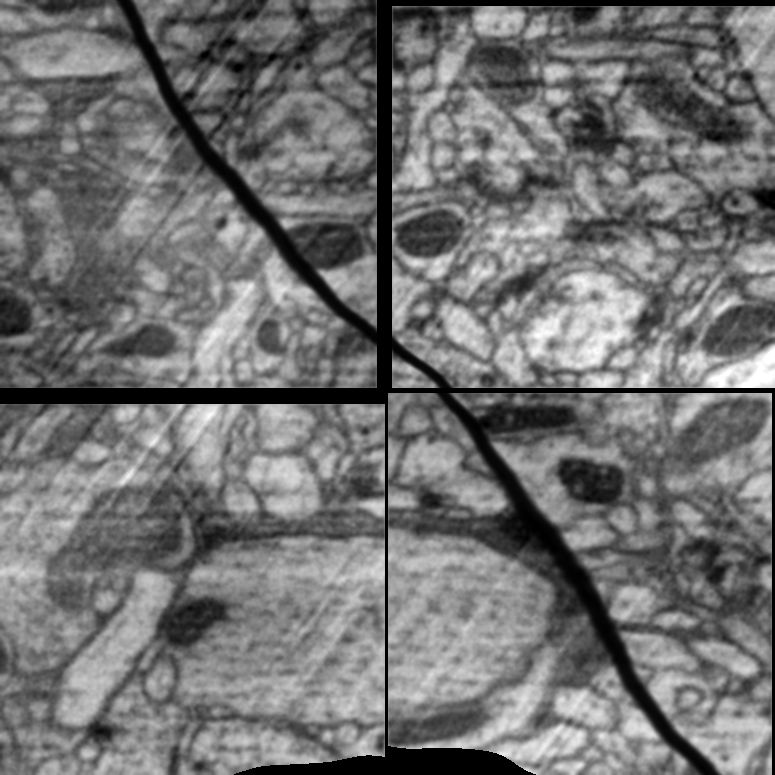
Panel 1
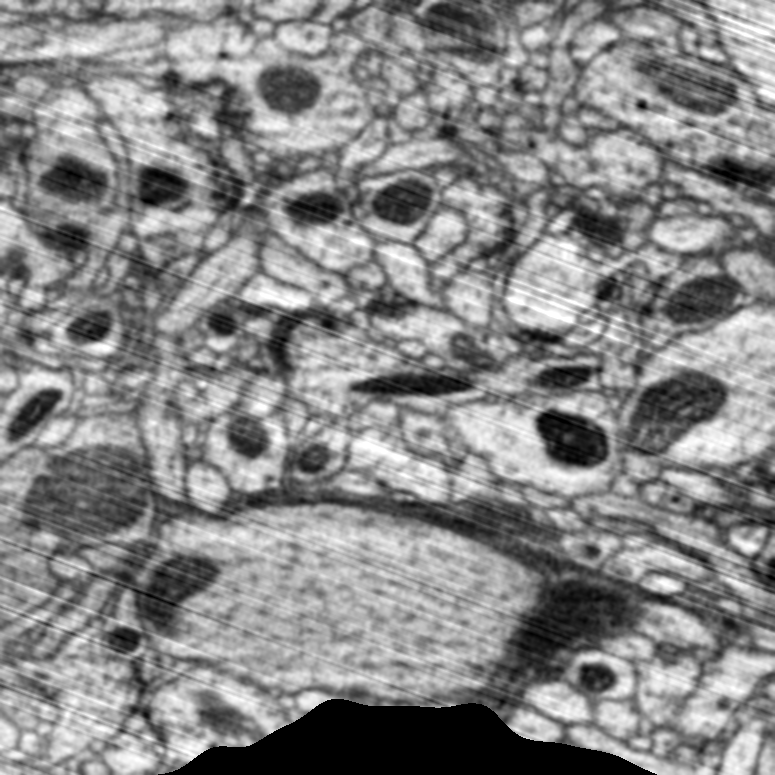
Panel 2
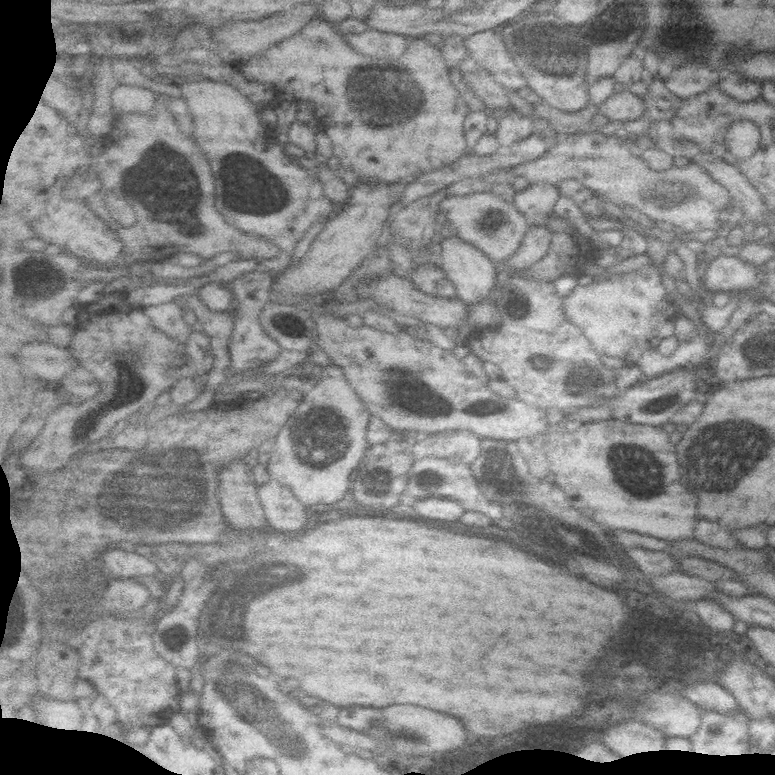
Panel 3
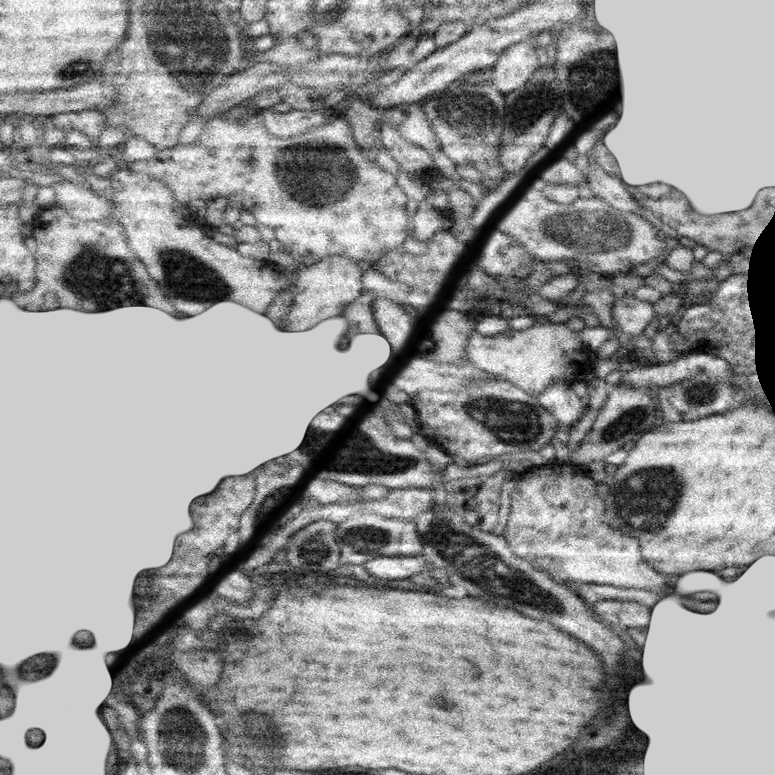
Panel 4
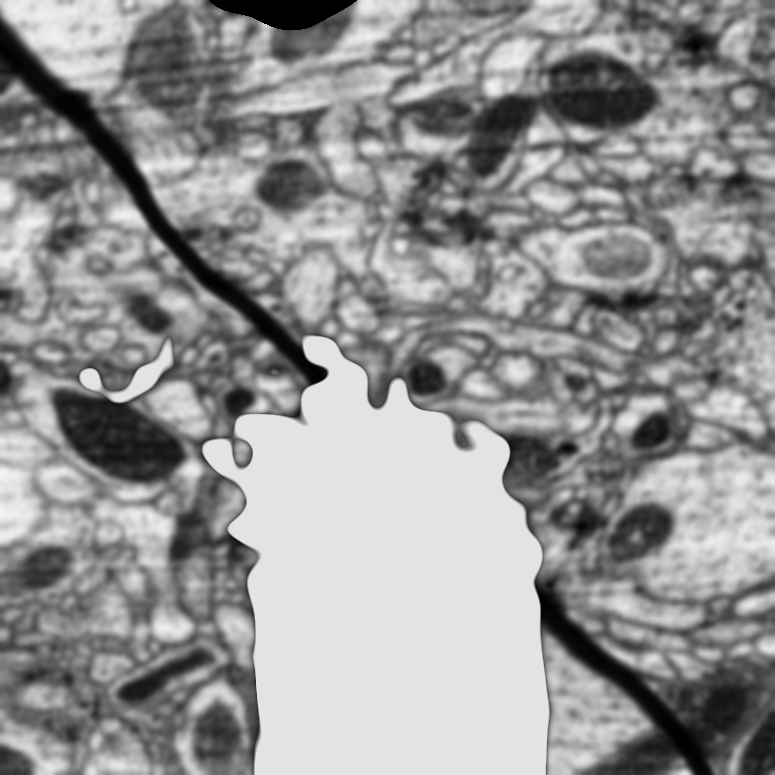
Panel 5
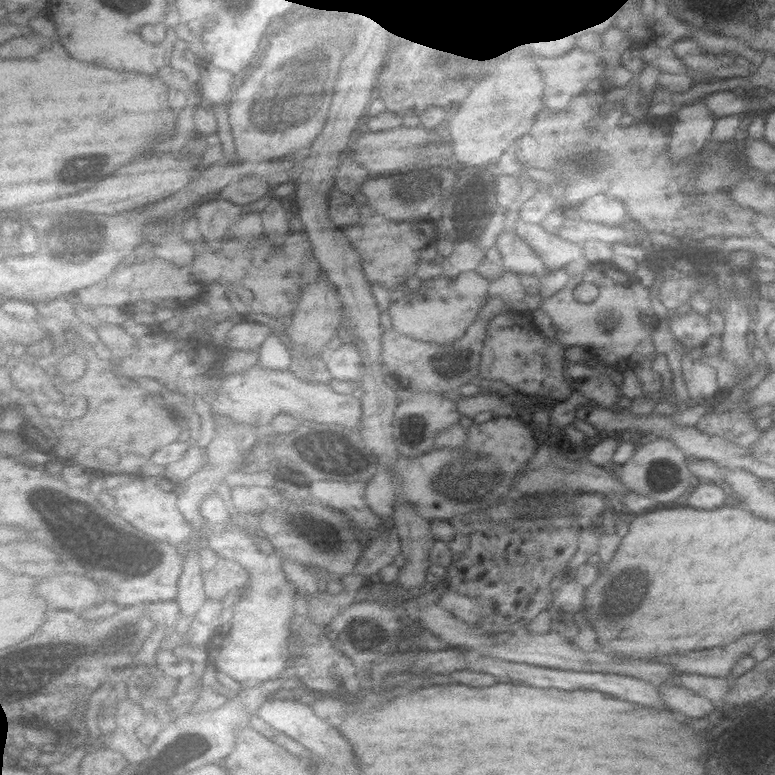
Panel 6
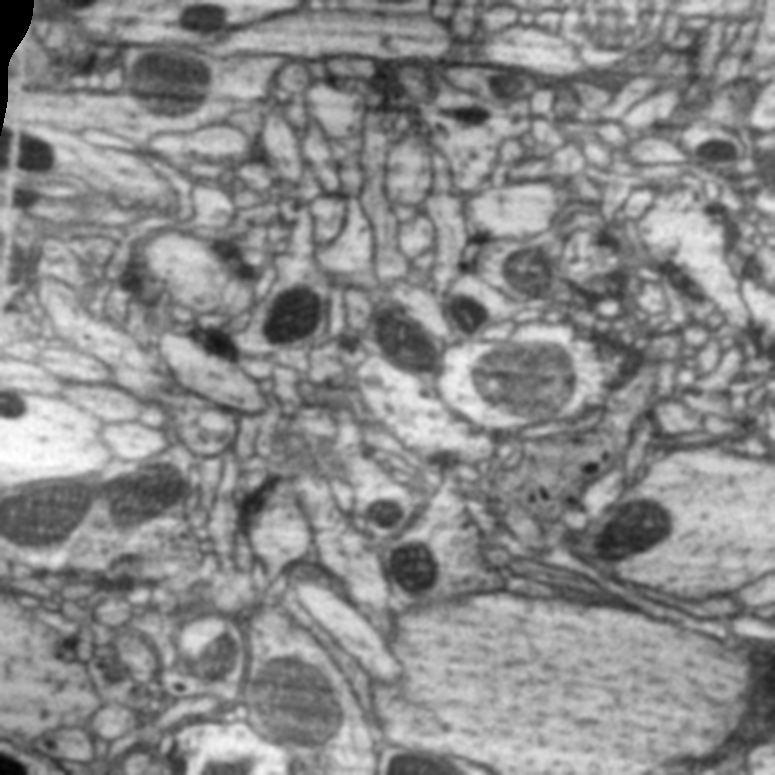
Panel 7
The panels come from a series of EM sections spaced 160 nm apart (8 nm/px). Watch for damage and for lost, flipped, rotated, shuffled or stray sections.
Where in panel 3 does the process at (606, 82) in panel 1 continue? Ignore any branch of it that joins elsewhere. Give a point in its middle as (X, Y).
(697, 78)

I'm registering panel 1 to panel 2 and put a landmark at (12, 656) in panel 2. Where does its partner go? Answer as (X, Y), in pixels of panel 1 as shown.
(50, 695)

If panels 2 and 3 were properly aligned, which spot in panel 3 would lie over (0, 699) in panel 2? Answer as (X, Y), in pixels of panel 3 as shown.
(49, 689)

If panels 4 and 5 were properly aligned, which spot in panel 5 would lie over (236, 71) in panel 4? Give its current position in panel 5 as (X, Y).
(218, 95)

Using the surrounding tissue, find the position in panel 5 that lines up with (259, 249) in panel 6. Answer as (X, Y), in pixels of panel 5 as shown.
(268, 181)

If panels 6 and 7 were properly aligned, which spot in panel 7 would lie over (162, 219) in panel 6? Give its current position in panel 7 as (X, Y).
(261, 78)

